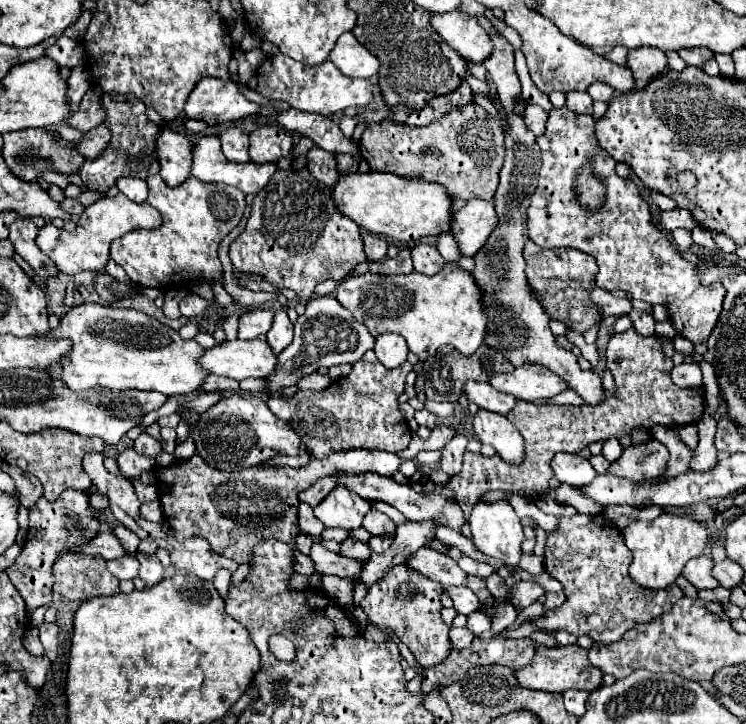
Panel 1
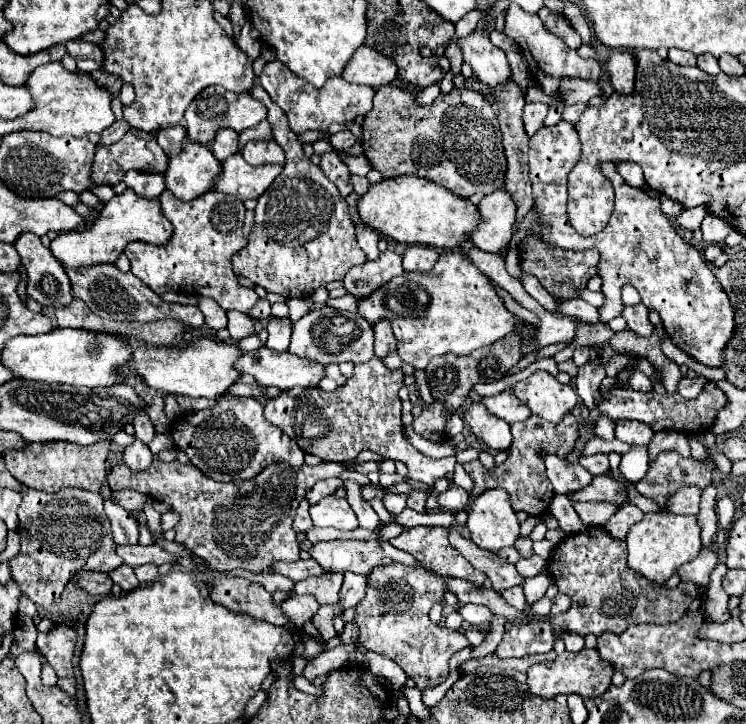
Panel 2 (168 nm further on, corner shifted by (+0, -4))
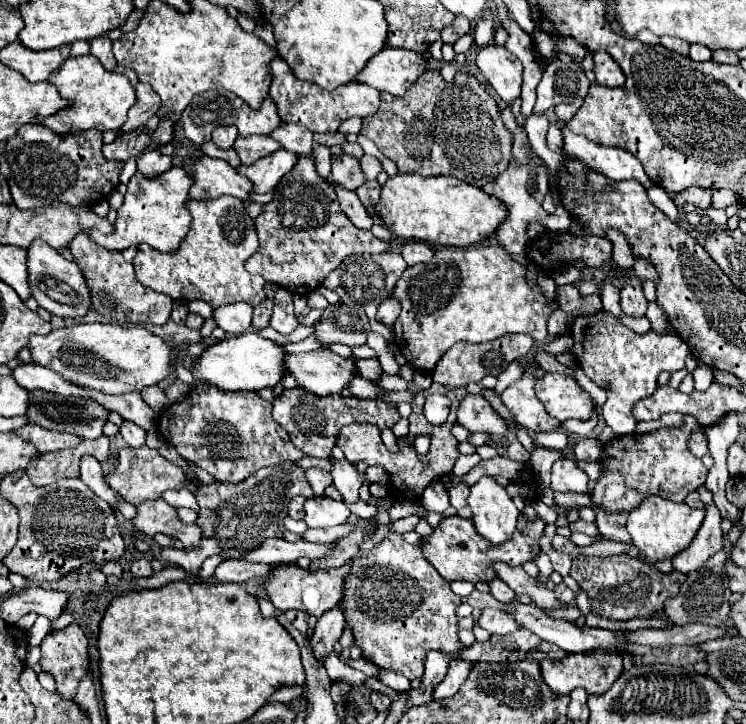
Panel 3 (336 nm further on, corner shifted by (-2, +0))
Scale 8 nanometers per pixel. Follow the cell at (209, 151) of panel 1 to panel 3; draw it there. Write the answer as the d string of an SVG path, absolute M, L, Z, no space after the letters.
M280 148L274 154L254 162L252 166L238 168L238 172L254 182L256 194L264 194L264 192L274 190L278 186L278 182L282 180L282 176L286 172L290 172L296 162L298 162L298 154Z

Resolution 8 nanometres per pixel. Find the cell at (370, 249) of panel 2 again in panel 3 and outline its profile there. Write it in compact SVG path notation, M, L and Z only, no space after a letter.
M332 182L332 186L334 186L334 190L336 190L338 202L340 202L342 210L346 212L346 216L348 216L358 228L362 228L362 230L370 230L374 222L372 222L372 218L368 216L368 212L362 208L362 204L360 204L356 192L346 190L346 188L342 188L342 186L336 184L336 182Z

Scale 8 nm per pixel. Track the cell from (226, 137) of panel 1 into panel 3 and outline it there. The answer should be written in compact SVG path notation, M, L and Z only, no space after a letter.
M218 126L214 132L212 132L212 142L218 146L218 148L232 148L234 140L238 136L238 130L234 126Z

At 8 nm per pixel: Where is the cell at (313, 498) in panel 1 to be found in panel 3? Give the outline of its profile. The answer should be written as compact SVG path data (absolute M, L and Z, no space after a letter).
M308 468L306 470L306 480L312 486L316 496L322 496L324 488L332 484L332 476L326 470L322 470L322 468Z

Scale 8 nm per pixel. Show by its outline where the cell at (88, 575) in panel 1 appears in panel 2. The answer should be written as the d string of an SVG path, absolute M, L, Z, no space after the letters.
M80 570L80 572L76 572L74 578L76 578L76 584L92 596L108 596L112 590L112 584L114 584L108 574L92 572L92 570Z

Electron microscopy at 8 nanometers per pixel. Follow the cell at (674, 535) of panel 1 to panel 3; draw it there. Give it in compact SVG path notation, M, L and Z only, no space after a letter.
M648 496L638 508L634 508L634 512L628 514L626 528L628 528L634 544L640 548L640 552L650 562L658 562L658 560L666 560L666 558L676 556L678 552L682 552L696 536L702 520L704 520L704 510L690 508L684 502L676 504L676 502L660 498L660 496Z

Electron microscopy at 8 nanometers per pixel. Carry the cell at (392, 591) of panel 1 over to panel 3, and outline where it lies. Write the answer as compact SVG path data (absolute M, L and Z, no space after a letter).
M388 534L380 544L360 558L354 558L350 564L350 574L342 584L342 598L338 606L346 618L346 624L354 632L354 644L362 650L362 658L374 662L378 668L404 674L408 680L422 678L424 674L424 656L430 650L454 654L462 652L458 640L458 616L456 608L462 598L450 590L450 584L434 572L430 562L422 556L420 546L408 544L400 534Z

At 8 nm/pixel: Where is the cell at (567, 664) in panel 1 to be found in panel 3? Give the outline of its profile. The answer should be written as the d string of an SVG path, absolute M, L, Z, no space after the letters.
M580 652L580 654L568 654L562 660L542 660L542 678L546 678L546 684L556 694L570 694L574 688L582 686L588 694L604 694L610 690L610 686L616 682L616 678L622 674L622 654L620 652Z

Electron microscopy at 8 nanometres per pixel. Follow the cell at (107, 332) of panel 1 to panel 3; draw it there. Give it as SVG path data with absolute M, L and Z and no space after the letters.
M246 332L240 336L226 338L206 348L206 352L198 358L196 366L192 366L192 374L200 382L208 382L218 386L220 390L262 390L274 388L282 376L286 374L286 350L272 340L262 338L258 332Z

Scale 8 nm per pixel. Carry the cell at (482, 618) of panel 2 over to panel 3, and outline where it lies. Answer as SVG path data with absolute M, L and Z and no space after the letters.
M486 608L480 616L480 626L484 630L488 630L490 634L510 634L518 628L522 628L512 614L508 612L500 612L500 610L494 610L494 608Z

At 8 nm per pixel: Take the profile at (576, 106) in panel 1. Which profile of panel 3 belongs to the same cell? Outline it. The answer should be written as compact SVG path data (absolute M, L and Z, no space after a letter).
M574 100L572 104L558 104L558 108L554 108L554 112L556 112L558 120L568 122L568 120L572 120L572 116L578 112L580 106L582 106L582 100Z

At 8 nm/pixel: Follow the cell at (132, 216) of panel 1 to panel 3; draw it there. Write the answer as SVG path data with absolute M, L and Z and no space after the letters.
M172 166L170 170L154 178L148 178L142 172L136 172L128 182L124 204L118 210L114 234L106 236L106 234L100 234L98 230L90 230L88 234L90 240L110 250L126 250L130 246L146 242L150 248L158 252L174 252L180 246L180 242L186 238L192 224L192 216L186 208L186 202L190 200L188 190L192 184L194 184L194 178L180 166Z

